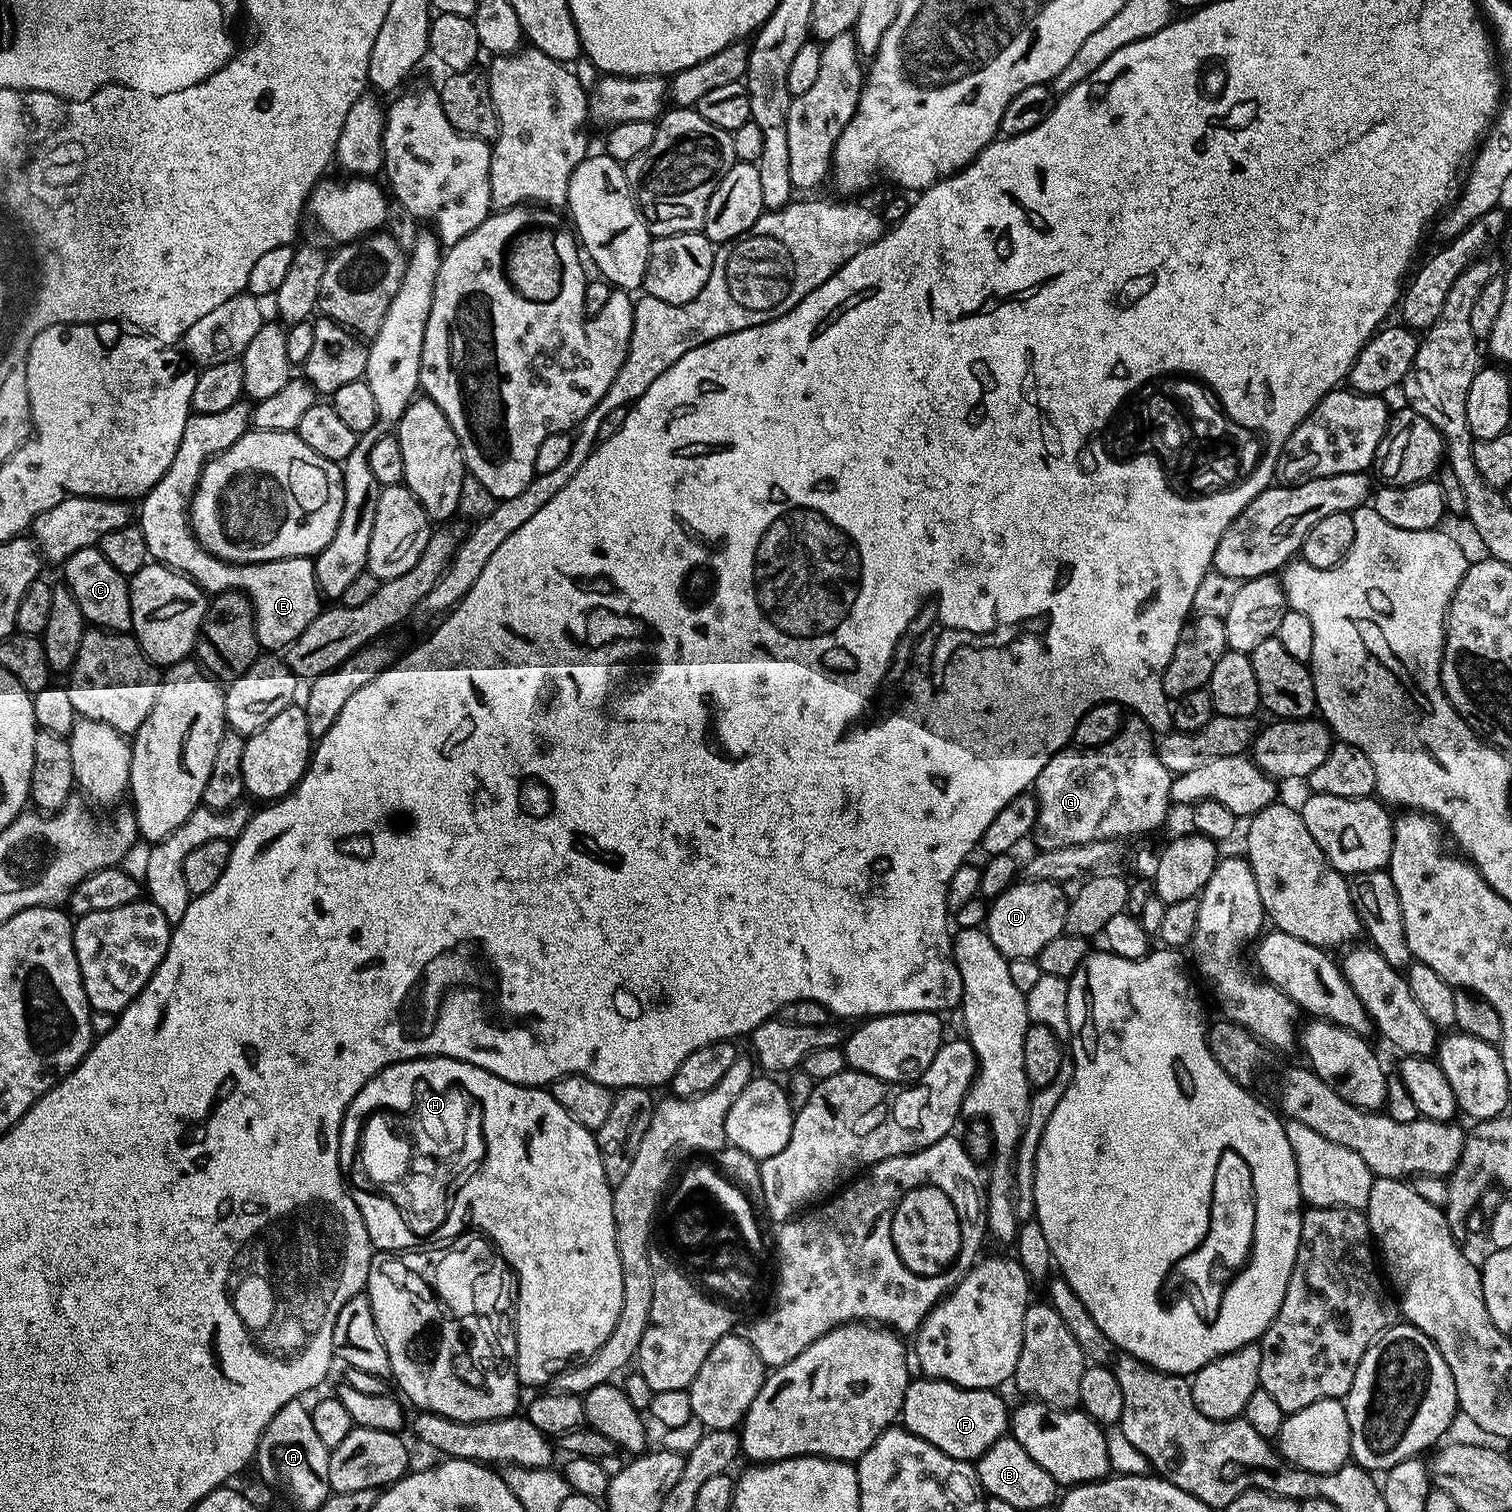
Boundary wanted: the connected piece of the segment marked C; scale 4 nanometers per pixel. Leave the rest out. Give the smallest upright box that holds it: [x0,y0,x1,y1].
[62,547,132,634]

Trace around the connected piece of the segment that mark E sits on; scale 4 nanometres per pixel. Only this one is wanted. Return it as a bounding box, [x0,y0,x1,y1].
[138,402,322,650]

